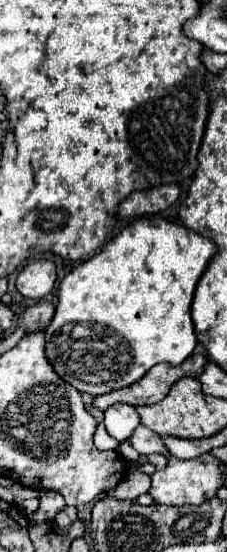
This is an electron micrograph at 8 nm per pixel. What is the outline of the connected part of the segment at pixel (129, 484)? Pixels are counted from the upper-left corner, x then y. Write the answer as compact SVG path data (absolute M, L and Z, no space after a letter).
M134 469L116 487L116 491L112 491L112 497L116 497L116 499L136 499L142 493L148 493L148 489L150 489L150 475Z

